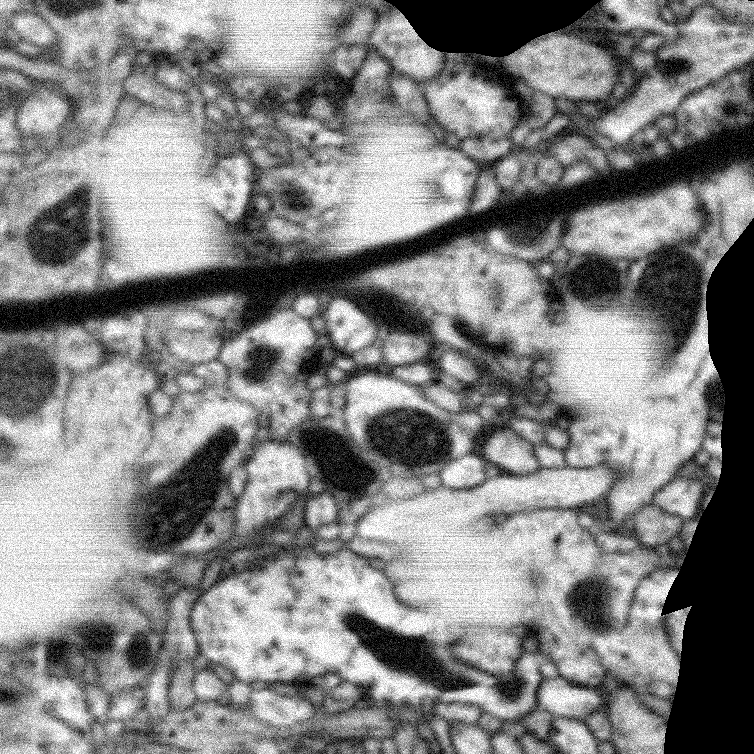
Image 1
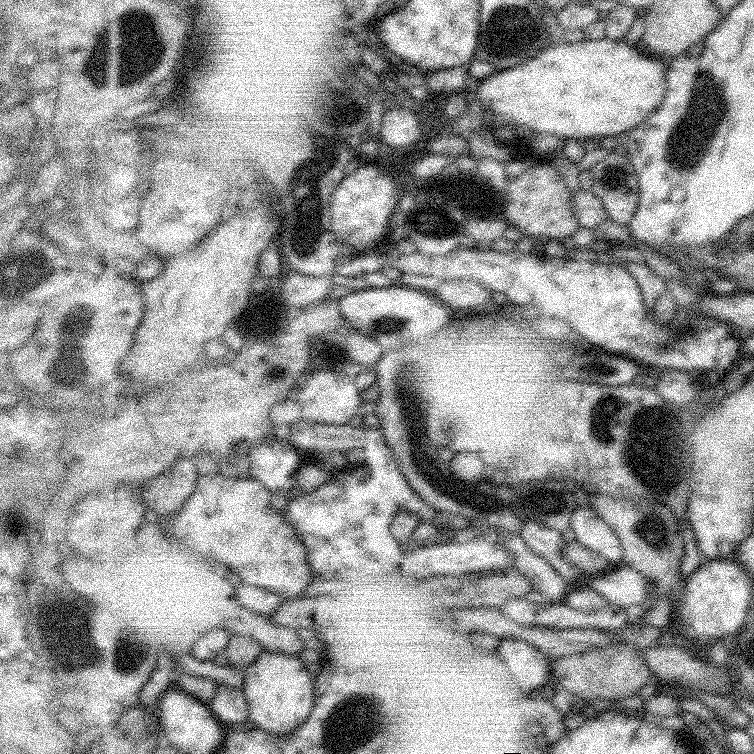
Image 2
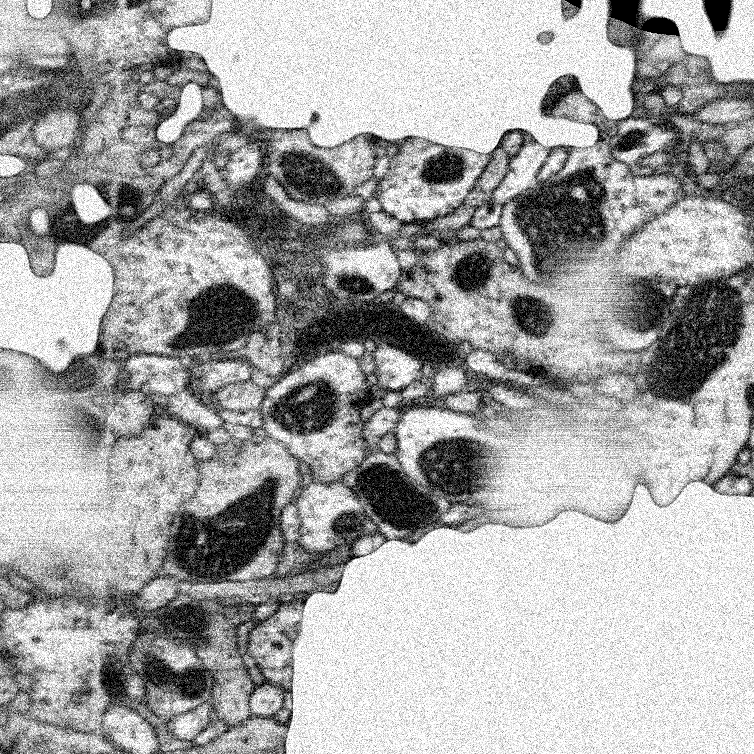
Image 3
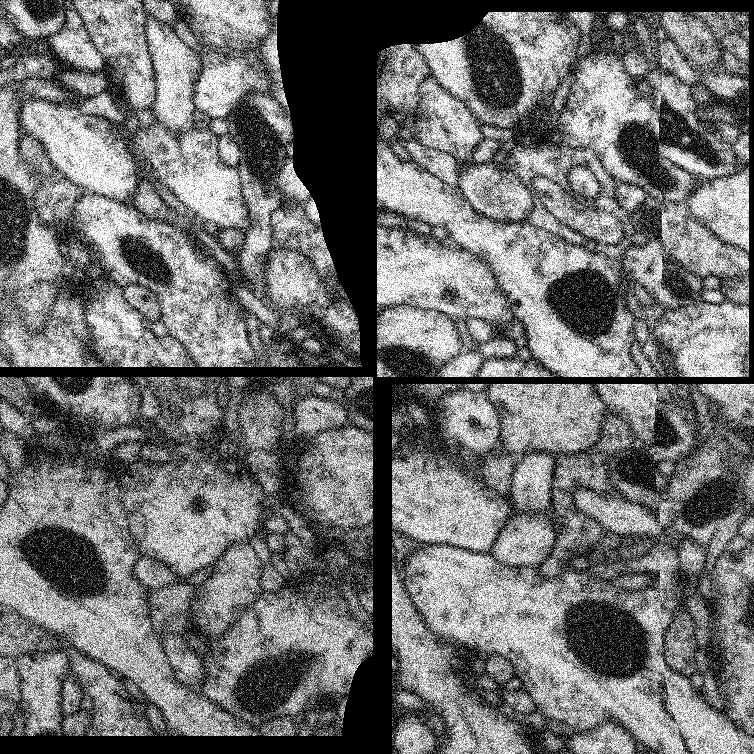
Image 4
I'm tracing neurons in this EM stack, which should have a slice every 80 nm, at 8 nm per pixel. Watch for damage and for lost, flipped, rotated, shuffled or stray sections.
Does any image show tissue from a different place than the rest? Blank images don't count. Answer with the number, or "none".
4

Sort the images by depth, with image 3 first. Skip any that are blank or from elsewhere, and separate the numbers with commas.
3, 1, 2

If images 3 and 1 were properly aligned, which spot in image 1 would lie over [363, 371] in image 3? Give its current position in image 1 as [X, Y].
[320, 329]

